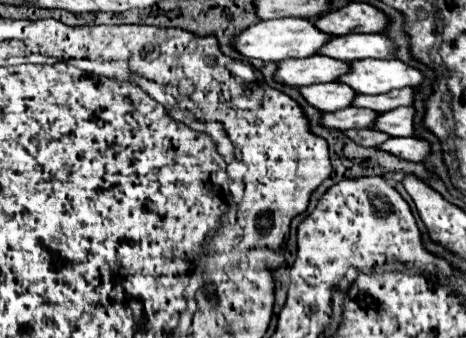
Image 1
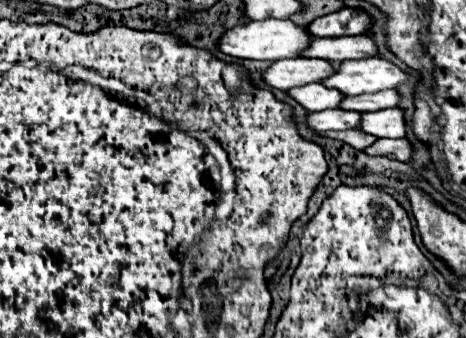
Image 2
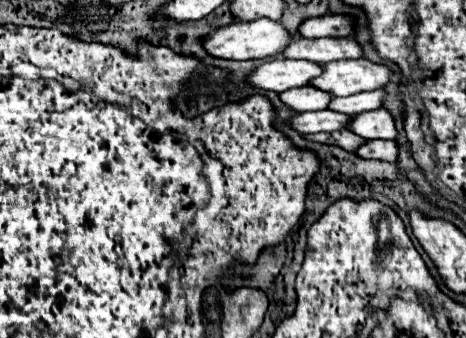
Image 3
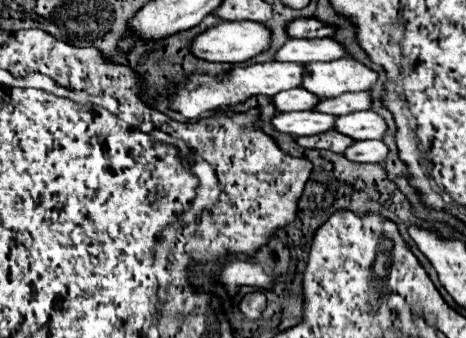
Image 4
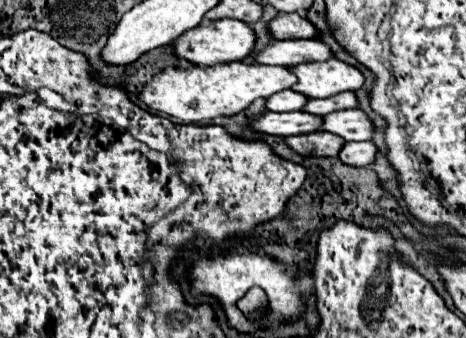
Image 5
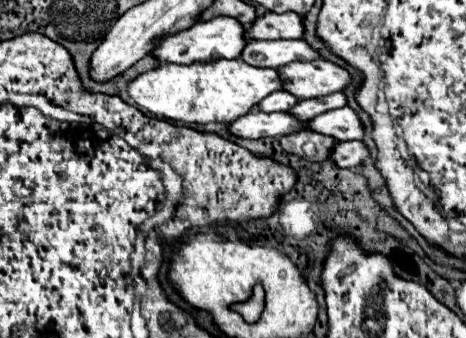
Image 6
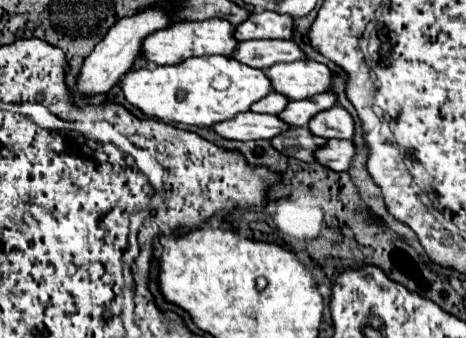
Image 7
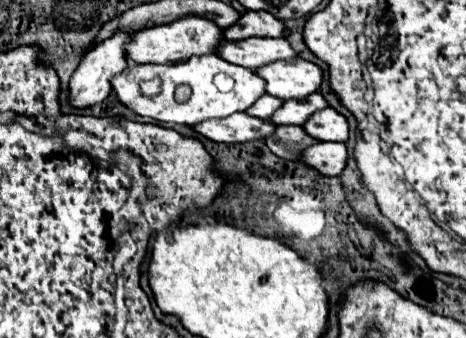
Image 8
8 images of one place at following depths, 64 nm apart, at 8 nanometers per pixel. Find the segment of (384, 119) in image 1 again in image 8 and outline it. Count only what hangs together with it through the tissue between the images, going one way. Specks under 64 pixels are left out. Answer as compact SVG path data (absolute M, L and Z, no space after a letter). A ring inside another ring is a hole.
M322 108L314 112L302 126L314 140L320 142L346 142L348 140L348 122L334 108Z

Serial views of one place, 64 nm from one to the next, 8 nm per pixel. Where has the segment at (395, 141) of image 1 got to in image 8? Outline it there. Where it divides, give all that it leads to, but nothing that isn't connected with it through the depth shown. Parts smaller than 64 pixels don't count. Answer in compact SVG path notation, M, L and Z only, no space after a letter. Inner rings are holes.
M318 142L306 148L300 162L314 168L324 176L338 176L346 166L346 144L344 142Z

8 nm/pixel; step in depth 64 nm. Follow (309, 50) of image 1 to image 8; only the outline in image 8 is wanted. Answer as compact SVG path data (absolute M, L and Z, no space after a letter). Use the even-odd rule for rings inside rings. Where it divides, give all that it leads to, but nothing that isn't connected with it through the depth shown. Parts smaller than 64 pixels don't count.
M182 16L180 20L174 20L172 24L162 24L154 28L144 28L132 34L132 40L126 44L126 58L144 64L174 64L174 62L184 62L192 56L202 56L202 54L212 54L216 52L218 44L224 40L222 28L218 28L214 22L204 20L200 16Z

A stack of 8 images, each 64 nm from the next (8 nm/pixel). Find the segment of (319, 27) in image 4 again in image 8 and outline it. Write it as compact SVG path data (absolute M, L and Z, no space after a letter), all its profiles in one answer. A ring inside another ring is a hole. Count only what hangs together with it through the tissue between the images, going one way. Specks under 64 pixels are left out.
M260 10L260 12L246 12L240 16L236 24L224 30L226 40L244 40L250 36L270 36L280 38L284 30L284 22L274 18L272 14Z

